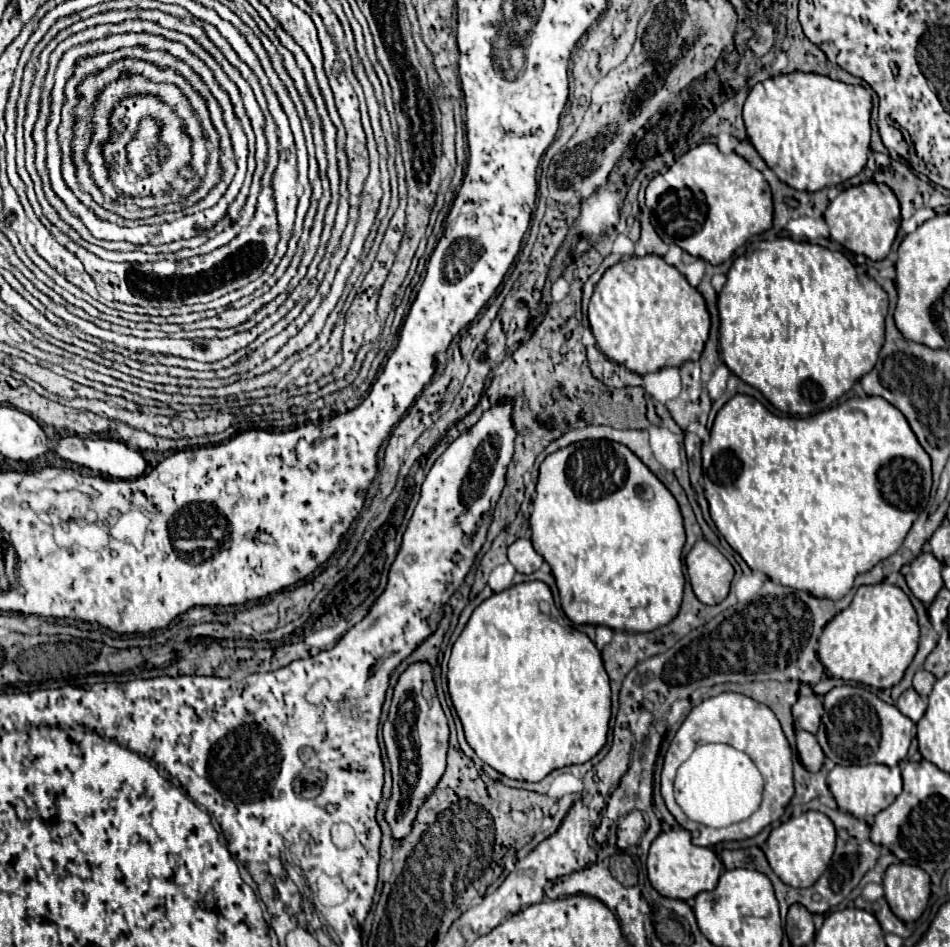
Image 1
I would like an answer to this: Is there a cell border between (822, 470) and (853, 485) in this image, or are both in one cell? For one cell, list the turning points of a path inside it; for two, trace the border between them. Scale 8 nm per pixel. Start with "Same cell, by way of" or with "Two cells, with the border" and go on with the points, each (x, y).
Same cell, by way of (835, 494)

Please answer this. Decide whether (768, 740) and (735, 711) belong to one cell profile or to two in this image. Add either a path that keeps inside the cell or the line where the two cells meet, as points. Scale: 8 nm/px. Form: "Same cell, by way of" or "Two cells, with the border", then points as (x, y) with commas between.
Same cell, by way of (754, 721)

